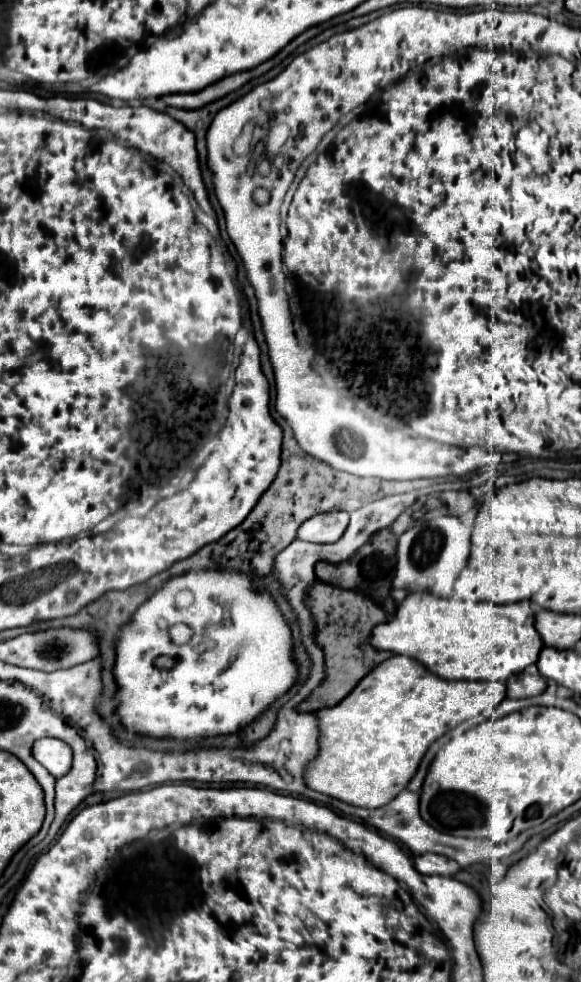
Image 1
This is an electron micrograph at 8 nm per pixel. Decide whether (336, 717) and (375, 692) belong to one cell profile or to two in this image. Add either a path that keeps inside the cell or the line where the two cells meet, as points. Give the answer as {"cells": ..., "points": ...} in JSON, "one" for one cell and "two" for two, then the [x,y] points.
{"cells":"one","points":[[359,708]]}

